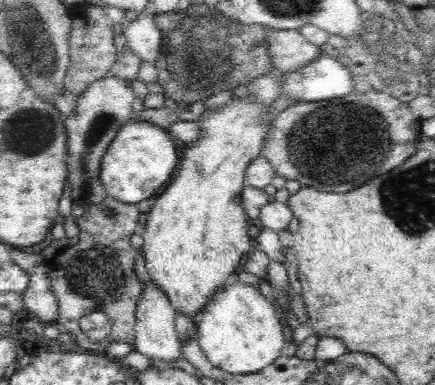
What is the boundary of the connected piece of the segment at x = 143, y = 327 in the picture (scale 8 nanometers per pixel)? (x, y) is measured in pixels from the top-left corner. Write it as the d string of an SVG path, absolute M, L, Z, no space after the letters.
M149 281L143 286L143 293L139 294L138 309L135 312L135 342L133 350L144 354L154 360L170 362L183 358L181 341L178 339L178 332L174 328L176 313L164 296L160 288L156 288L154 281Z

